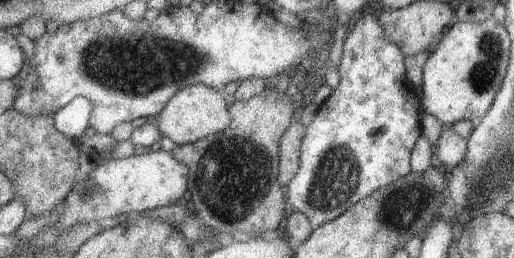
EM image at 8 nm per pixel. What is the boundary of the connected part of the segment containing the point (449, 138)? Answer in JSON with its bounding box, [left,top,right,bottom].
[434,123,466,170]

